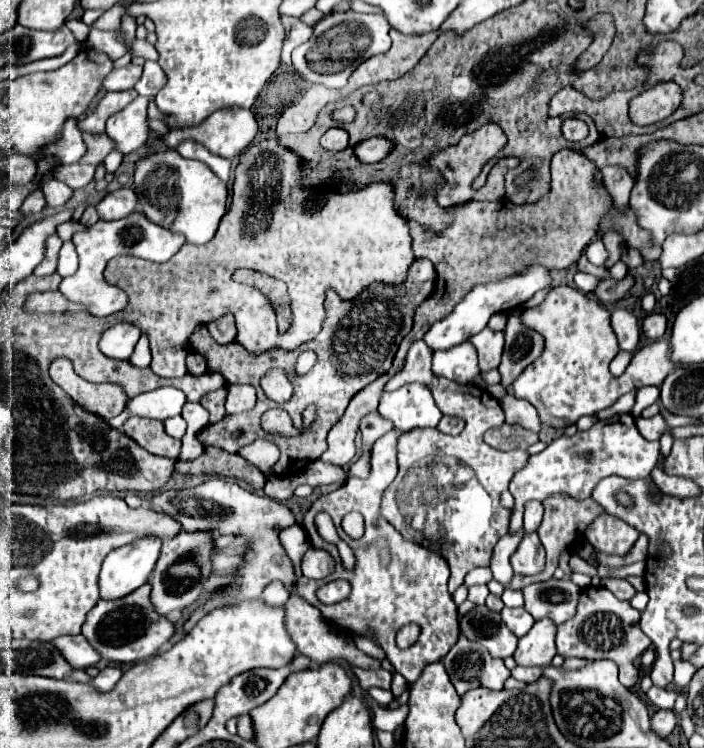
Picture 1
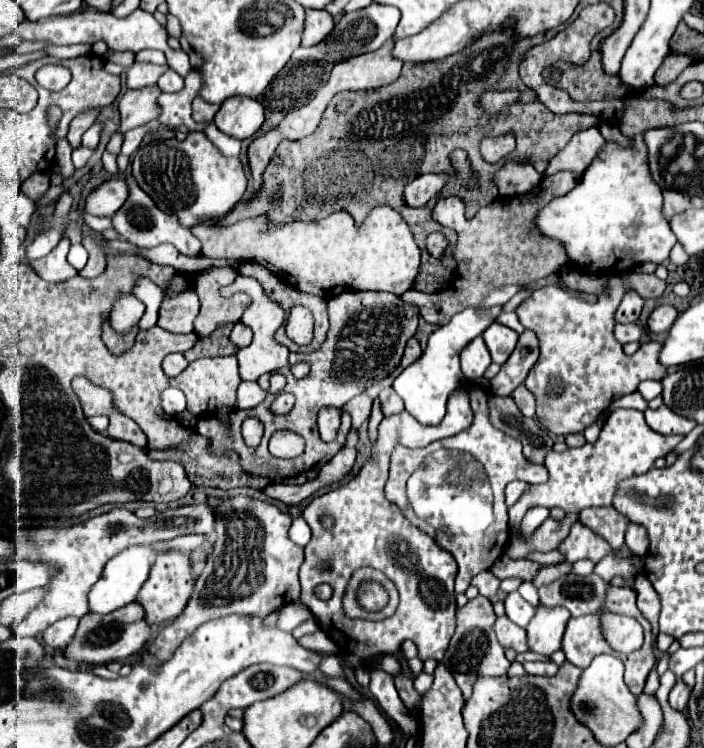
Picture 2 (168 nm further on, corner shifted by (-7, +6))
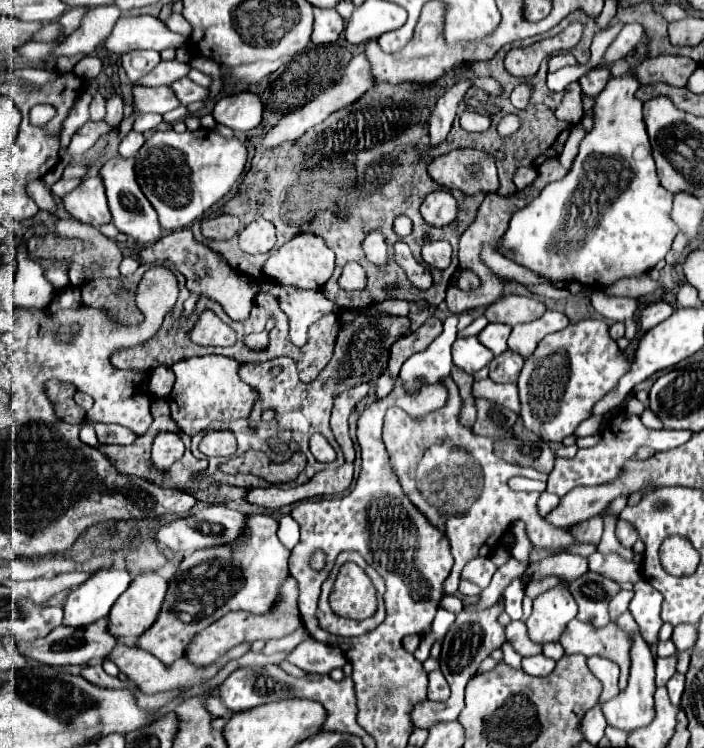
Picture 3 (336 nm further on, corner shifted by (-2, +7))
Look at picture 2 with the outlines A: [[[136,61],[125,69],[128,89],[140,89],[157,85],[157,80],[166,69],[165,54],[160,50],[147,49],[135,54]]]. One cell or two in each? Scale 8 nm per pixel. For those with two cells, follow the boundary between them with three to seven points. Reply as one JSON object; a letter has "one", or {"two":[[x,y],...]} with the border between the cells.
{"A":{"two":[[136,61],[147,61],[165,66]]}}

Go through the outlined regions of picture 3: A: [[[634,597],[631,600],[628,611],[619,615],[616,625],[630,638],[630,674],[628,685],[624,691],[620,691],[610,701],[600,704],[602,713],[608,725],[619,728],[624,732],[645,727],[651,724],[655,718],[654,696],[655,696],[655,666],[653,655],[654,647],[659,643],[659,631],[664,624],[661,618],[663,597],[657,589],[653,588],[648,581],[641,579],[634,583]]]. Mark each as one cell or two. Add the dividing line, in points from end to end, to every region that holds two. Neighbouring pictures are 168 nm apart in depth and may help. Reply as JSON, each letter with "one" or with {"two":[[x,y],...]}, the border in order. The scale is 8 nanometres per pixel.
{"A":{"two":[[628,611],[632,615],[642,638],[653,648]]}}

